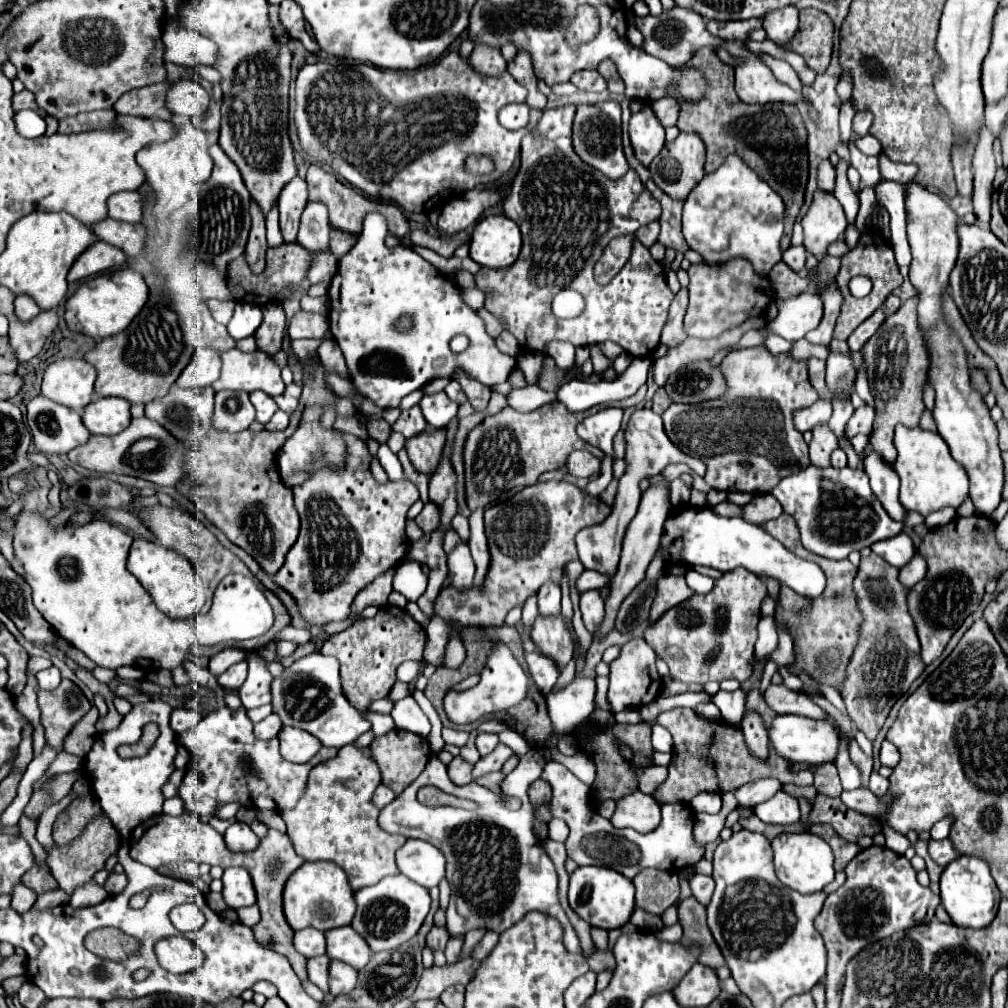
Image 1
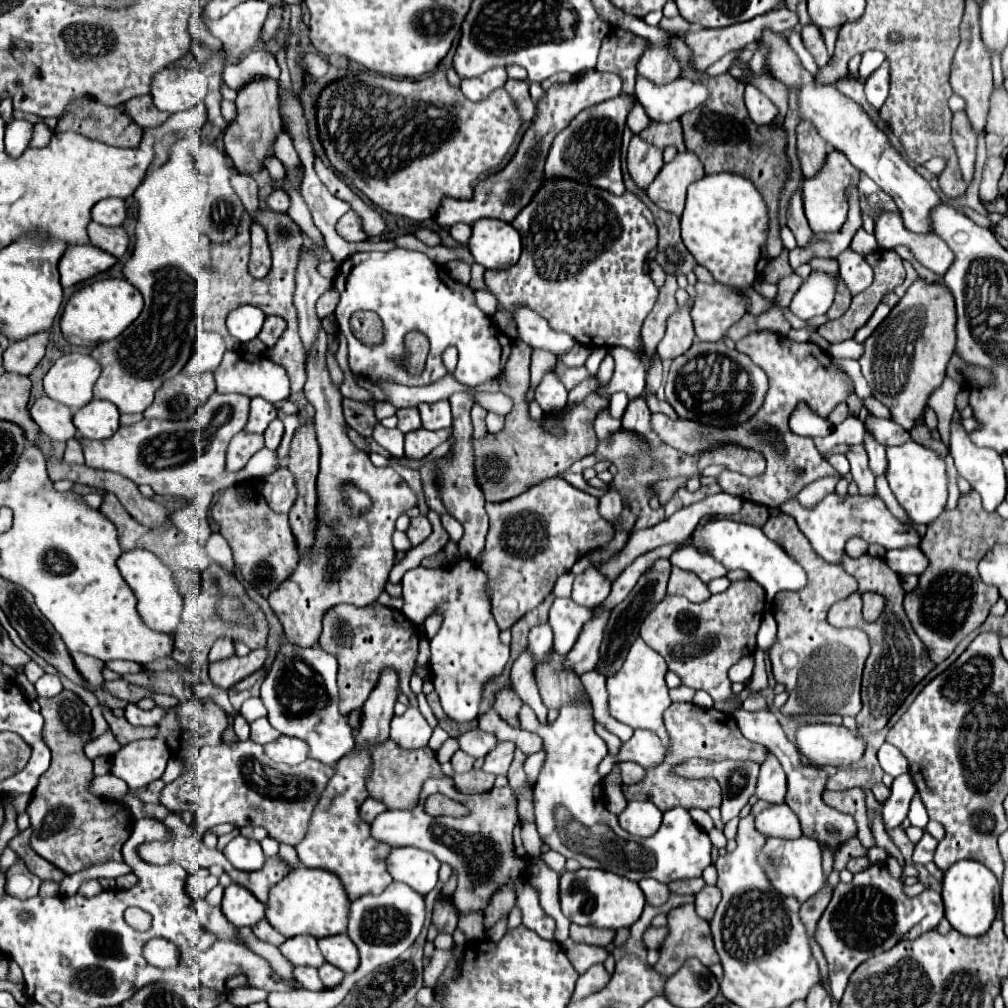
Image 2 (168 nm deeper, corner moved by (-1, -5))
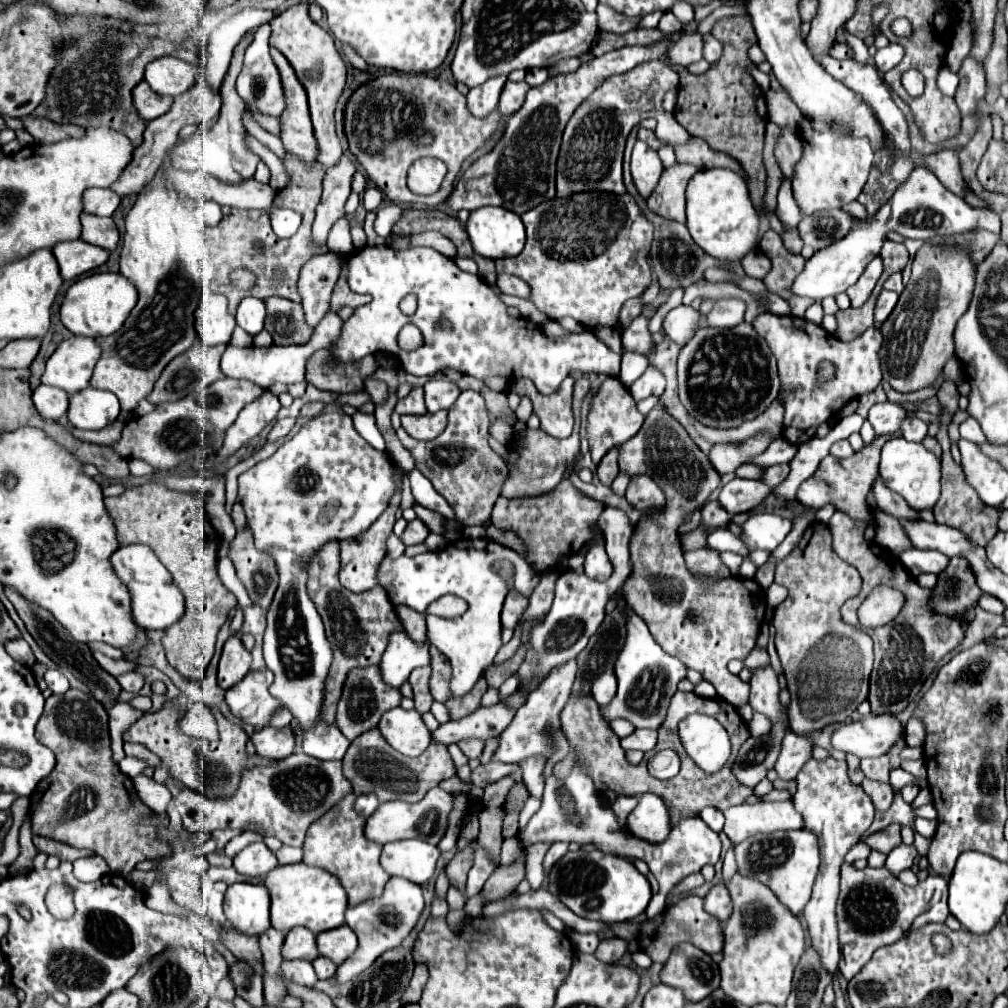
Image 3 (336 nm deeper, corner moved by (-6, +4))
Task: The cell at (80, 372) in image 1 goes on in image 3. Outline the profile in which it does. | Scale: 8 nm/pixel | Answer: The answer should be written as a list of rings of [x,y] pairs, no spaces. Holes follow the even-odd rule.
[[[72,336],[64,340],[46,362],[42,382],[76,394],[88,388],[92,370],[100,360],[100,346],[92,338]]]

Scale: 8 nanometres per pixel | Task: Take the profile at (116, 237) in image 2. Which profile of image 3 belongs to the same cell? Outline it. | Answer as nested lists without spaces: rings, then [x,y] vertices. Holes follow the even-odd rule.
[[[82,214],[82,240],[106,248],[106,250],[116,250],[118,240],[120,240],[120,232],[114,224],[112,218],[102,218],[102,216],[94,216],[94,214]]]

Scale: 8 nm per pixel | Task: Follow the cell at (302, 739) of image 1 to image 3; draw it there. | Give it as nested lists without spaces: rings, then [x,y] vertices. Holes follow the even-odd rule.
[[[290,726],[254,730],[252,740],[256,746],[256,754],[270,760],[282,760],[294,754],[294,748],[296,748],[296,736]]]

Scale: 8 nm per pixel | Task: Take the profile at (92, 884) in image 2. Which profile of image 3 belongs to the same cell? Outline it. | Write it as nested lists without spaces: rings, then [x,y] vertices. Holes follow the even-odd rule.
[[[88,856],[74,862],[74,876],[82,882],[94,882],[110,872],[108,864],[100,856]]]

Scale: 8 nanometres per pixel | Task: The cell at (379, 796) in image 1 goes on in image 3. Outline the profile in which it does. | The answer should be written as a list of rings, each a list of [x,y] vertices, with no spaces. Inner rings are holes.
[[[362,794],[362,796],[358,796],[358,800],[356,800],[356,810],[358,810],[358,814],[362,814],[362,816],[372,816],[374,814],[374,810],[380,806],[380,800],[376,798],[376,794]]]

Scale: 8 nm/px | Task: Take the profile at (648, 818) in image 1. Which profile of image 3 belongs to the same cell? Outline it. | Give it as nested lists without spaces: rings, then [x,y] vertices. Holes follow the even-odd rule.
[[[642,794],[638,798],[638,806],[628,816],[628,830],[648,842],[662,842],[662,838],[670,832],[670,814],[662,798]]]

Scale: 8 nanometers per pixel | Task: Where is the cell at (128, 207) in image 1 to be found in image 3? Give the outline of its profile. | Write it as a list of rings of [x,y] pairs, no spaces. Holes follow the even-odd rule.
[[[92,188],[84,192],[84,212],[96,216],[112,216],[120,204],[120,196],[110,188]]]

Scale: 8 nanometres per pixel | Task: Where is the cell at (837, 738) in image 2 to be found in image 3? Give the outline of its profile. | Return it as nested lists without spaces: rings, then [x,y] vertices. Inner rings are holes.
[[[868,716],[862,722],[836,724],[830,740],[836,750],[858,758],[882,756],[900,740],[900,722],[894,716]]]

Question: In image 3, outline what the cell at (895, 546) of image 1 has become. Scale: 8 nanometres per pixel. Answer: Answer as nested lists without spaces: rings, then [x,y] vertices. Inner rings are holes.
[[[908,548],[900,554],[902,564],[912,576],[920,576],[922,572],[938,574],[942,566],[946,566],[948,558],[938,550],[920,550],[920,548]]]

